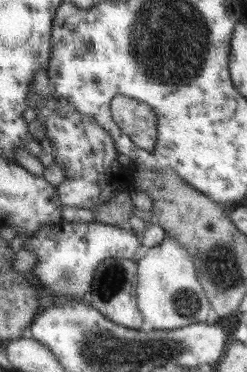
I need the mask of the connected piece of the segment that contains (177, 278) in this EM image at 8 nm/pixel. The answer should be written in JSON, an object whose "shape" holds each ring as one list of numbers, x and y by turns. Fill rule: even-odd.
{"shape":[[166,235,157,246,144,249,138,260,138,306,148,330,174,330,202,324,208,318,210,304,198,269,190,252]]}

